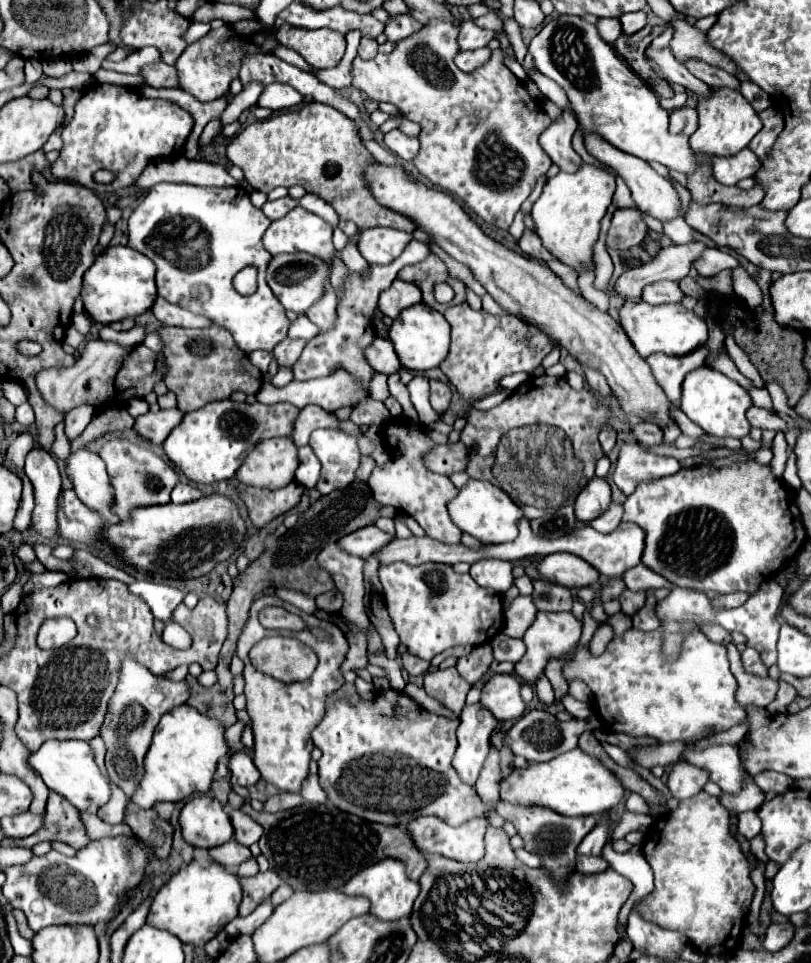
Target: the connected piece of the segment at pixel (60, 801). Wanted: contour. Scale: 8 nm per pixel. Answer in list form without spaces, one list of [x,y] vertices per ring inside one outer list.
[[[50,792],[48,796],[44,828],[40,828],[36,836],[28,836],[28,840],[20,840],[17,843],[32,848],[42,840],[60,840],[66,844],[74,844],[76,850],[86,848],[90,844],[80,812],[64,796],[58,796],[56,792]]]

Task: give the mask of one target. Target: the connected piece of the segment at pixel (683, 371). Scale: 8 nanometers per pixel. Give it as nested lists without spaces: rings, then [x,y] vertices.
[[[700,346],[696,352],[690,352],[688,356],[650,354],[646,358],[656,382],[672,402],[680,400],[682,380],[686,378],[686,374],[704,366],[704,360],[706,360],[706,346]]]

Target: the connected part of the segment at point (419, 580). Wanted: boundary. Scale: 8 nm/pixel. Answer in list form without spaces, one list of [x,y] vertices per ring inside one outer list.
[[[392,562],[392,564],[380,564],[378,568],[380,582],[384,588],[386,608],[394,622],[394,628],[400,636],[400,642],[418,658],[432,660],[436,654],[452,648],[452,646],[480,646],[484,642],[490,642],[496,634],[500,634],[504,626],[504,614],[502,614],[502,594],[478,586],[470,574],[458,574],[448,564],[434,564],[426,562],[420,566],[410,566],[406,562]]]

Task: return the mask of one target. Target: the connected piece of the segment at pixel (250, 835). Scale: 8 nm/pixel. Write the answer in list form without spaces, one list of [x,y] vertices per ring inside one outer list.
[[[234,810],[230,814],[230,820],[232,820],[232,826],[234,826],[234,838],[244,844],[244,846],[250,846],[254,842],[260,840],[262,836],[262,826],[258,822],[254,822],[250,816],[244,816],[244,812],[240,810]]]

